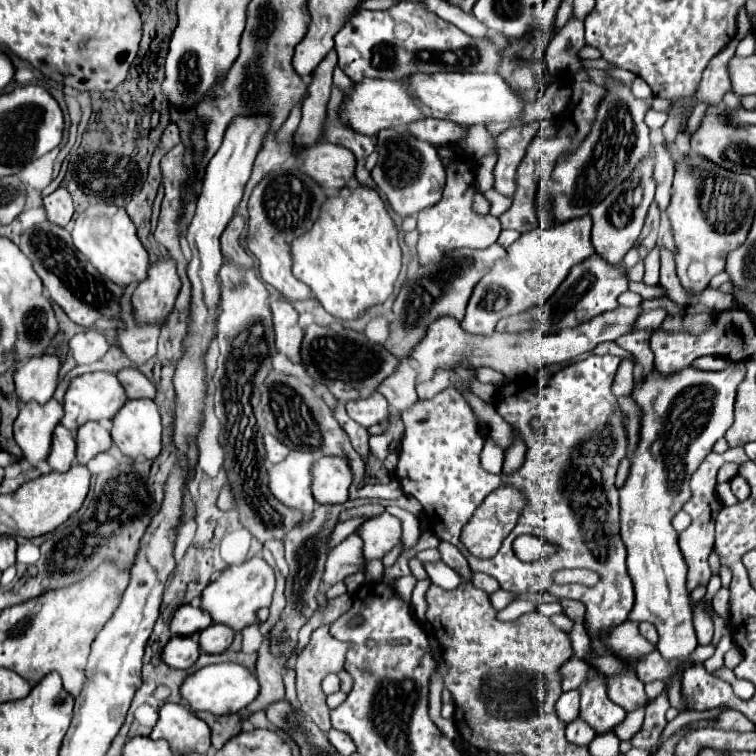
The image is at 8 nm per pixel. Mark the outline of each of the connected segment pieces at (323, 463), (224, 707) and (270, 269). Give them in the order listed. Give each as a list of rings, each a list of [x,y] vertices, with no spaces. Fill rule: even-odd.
[[[323,456],[315,460],[311,472],[311,492],[319,504],[343,504],[347,502],[347,490],[351,486],[351,470],[347,460],[335,456]]]
[[[223,662],[223,664],[205,666],[205,668],[189,674],[183,680],[179,694],[189,704],[191,712],[211,712],[211,714],[223,716],[223,714],[235,714],[241,708],[249,706],[255,700],[255,696],[259,694],[259,682],[245,666],[235,664],[235,662]]]
[[[277,168],[267,178],[263,178],[249,196],[249,232],[247,232],[247,250],[259,260],[261,280],[277,288],[289,300],[307,300],[311,290],[291,274],[291,242],[309,230],[319,218],[321,204],[325,202],[325,192],[321,186],[309,178],[299,168]]]

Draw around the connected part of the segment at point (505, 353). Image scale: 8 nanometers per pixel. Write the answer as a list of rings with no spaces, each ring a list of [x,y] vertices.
[[[641,304],[635,308],[619,306],[619,310],[611,310],[611,314],[601,314],[599,318],[593,318],[591,322],[583,322],[583,326],[577,326],[571,330],[561,330],[559,334],[543,334],[541,330],[529,330],[523,334],[493,332],[491,336],[471,336],[471,334],[463,332],[461,324],[455,322],[453,318],[439,318],[437,322],[433,322],[429,326],[425,338],[413,352],[413,358],[419,362],[417,380],[419,382],[429,380],[437,368],[453,370],[461,360],[465,360],[477,368],[489,366],[489,368],[499,370],[505,376],[513,378],[515,374],[529,372],[529,366],[541,368],[541,366],[549,366],[555,362],[565,362],[583,352],[591,352],[601,342],[613,342],[619,336],[633,332],[639,316],[641,316]]]

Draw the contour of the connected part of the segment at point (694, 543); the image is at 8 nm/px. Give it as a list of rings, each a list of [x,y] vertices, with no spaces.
[[[729,448],[725,454],[715,454],[711,452],[703,464],[699,466],[699,470],[693,474],[691,478],[691,500],[683,506],[683,510],[693,518],[691,526],[679,534],[679,548],[681,548],[681,554],[687,562],[687,592],[691,594],[697,586],[707,586],[709,578],[711,578],[711,568],[707,564],[707,556],[709,552],[713,550],[715,546],[715,518],[721,510],[721,502],[715,500],[715,476],[717,476],[717,470],[727,464],[727,462],[735,462],[735,464],[743,464],[747,462],[747,454],[743,448]]]

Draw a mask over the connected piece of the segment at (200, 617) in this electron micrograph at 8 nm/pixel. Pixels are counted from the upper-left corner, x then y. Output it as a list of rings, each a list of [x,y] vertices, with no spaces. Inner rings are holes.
[[[183,604],[181,608],[177,608],[177,612],[171,620],[171,636],[193,636],[193,634],[205,630],[211,622],[213,622],[211,616],[205,614],[201,608]]]

